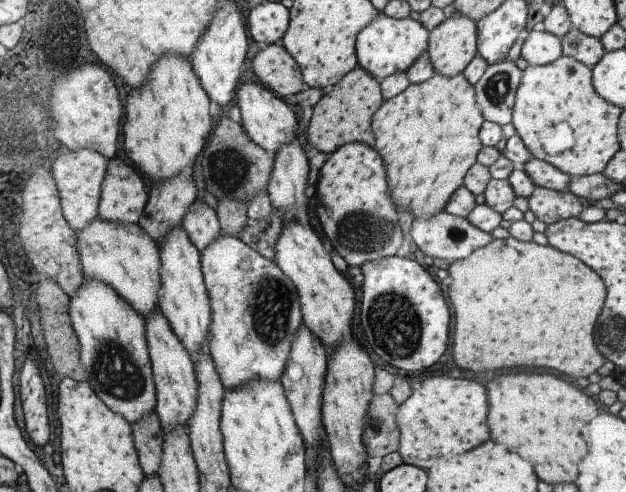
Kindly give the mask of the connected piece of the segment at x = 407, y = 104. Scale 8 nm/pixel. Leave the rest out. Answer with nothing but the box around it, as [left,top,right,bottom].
[372,72,484,219]

